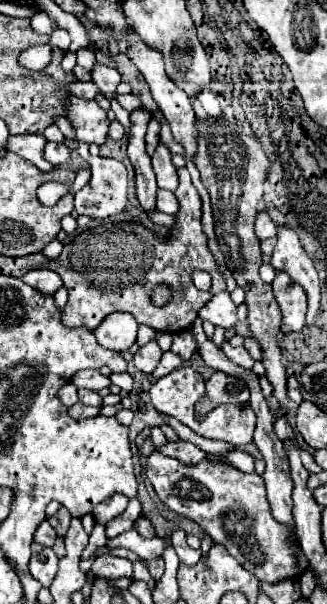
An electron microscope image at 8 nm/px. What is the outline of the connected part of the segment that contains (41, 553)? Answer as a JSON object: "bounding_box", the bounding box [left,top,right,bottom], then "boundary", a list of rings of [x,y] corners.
{"bounding_box":[29,542,57,588],"boundary":[[[39,542],[31,544],[31,562],[29,562],[29,574],[39,580],[45,588],[51,586],[55,574],[57,574],[57,554],[53,552],[53,548],[47,546],[39,546]]]}

